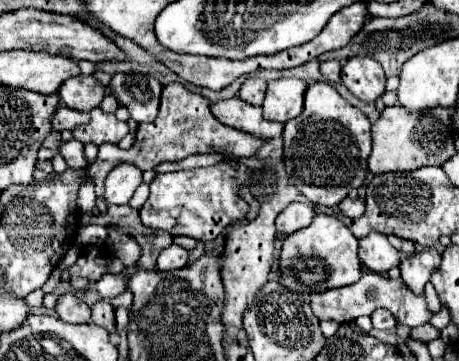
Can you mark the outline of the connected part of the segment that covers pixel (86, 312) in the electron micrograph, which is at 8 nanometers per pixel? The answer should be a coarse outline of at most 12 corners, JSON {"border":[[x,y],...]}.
{"border":[[74,294],[60,296],[54,310],[70,324],[90,322],[90,306]]}

